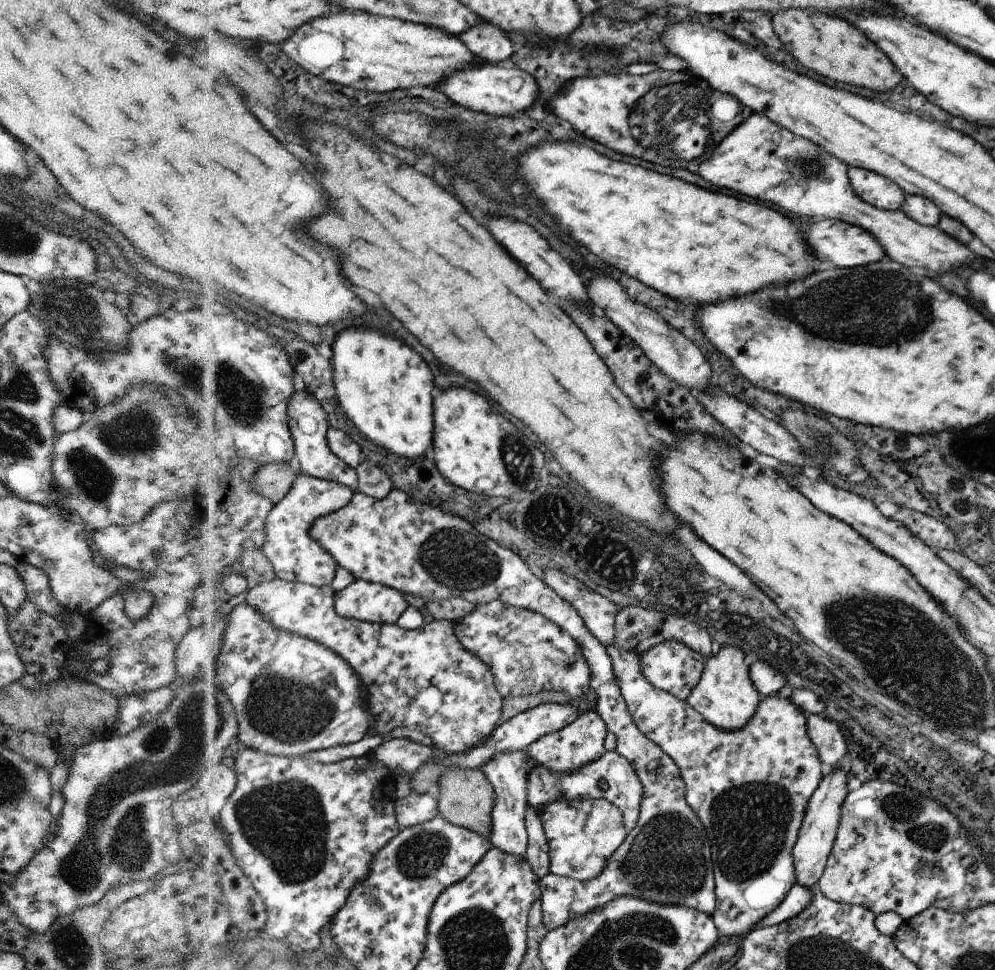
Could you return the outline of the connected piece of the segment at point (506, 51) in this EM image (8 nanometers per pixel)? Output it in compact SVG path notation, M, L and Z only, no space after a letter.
M479 22L459 38L480 60L493 65L508 63L515 53L509 36L503 29L490 23Z

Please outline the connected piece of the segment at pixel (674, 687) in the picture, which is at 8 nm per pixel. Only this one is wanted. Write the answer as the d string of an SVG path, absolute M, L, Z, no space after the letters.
M663 639L662 643L656 643L654 647L638 653L638 655L641 671L647 681L654 688L672 693L683 701L686 701L688 695L698 686L703 668L706 666L706 660L702 653L695 651L682 641L674 639Z

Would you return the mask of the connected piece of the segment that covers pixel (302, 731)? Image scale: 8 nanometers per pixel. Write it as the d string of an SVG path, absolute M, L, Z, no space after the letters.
M242 599L232 607L229 616L228 631L225 635L225 644L222 655L218 660L217 681L235 705L239 727L236 731L237 745L246 748L262 751L270 755L284 755L285 757L304 757L312 751L321 751L340 745L351 745L364 740L372 732L373 725L377 718L369 709L369 690L364 687L363 678L359 672L339 653L328 645L314 640L312 637L290 632L288 629L280 628L272 619L267 617L264 611L251 605L247 600Z

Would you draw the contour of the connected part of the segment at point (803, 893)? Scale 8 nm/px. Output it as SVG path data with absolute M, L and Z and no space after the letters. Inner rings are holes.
M795 883L788 891L786 898L770 914L767 914L756 926L756 928L774 926L787 920L794 919L813 902L813 892L811 887L804 887L800 883Z

